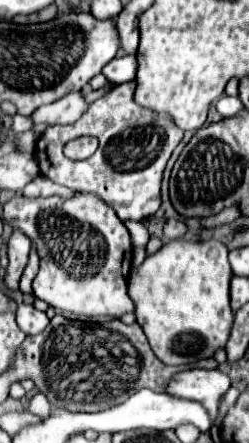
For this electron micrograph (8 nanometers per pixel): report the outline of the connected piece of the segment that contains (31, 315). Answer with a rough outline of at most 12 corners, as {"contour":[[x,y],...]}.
{"contour":[[32,303],[18,305],[16,323],[26,335],[48,325],[46,313]]}

